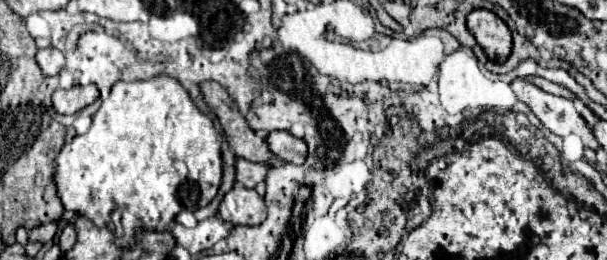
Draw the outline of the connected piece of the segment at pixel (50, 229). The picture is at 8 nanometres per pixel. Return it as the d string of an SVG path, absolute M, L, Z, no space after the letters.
M52 221L52 223L46 223L46 225L40 225L36 229L30 231L30 241L40 241L40 243L50 243L54 239L58 231L58 221Z

